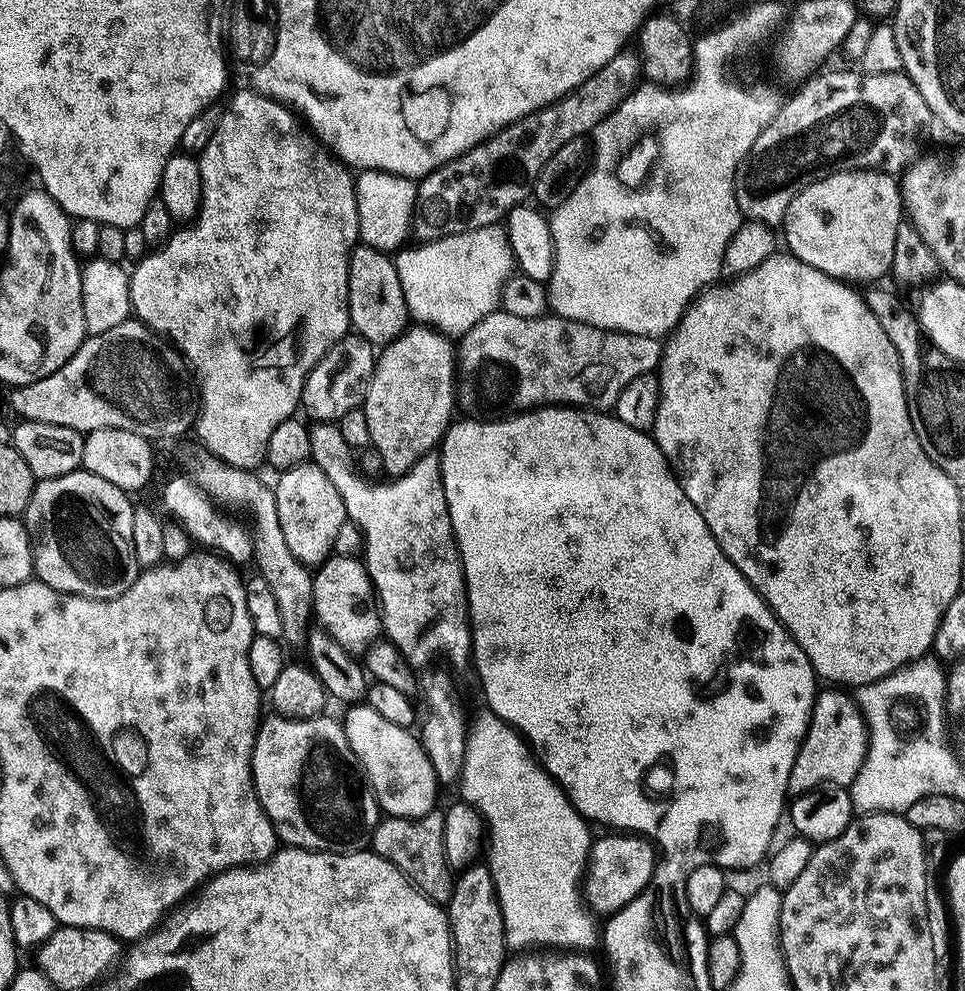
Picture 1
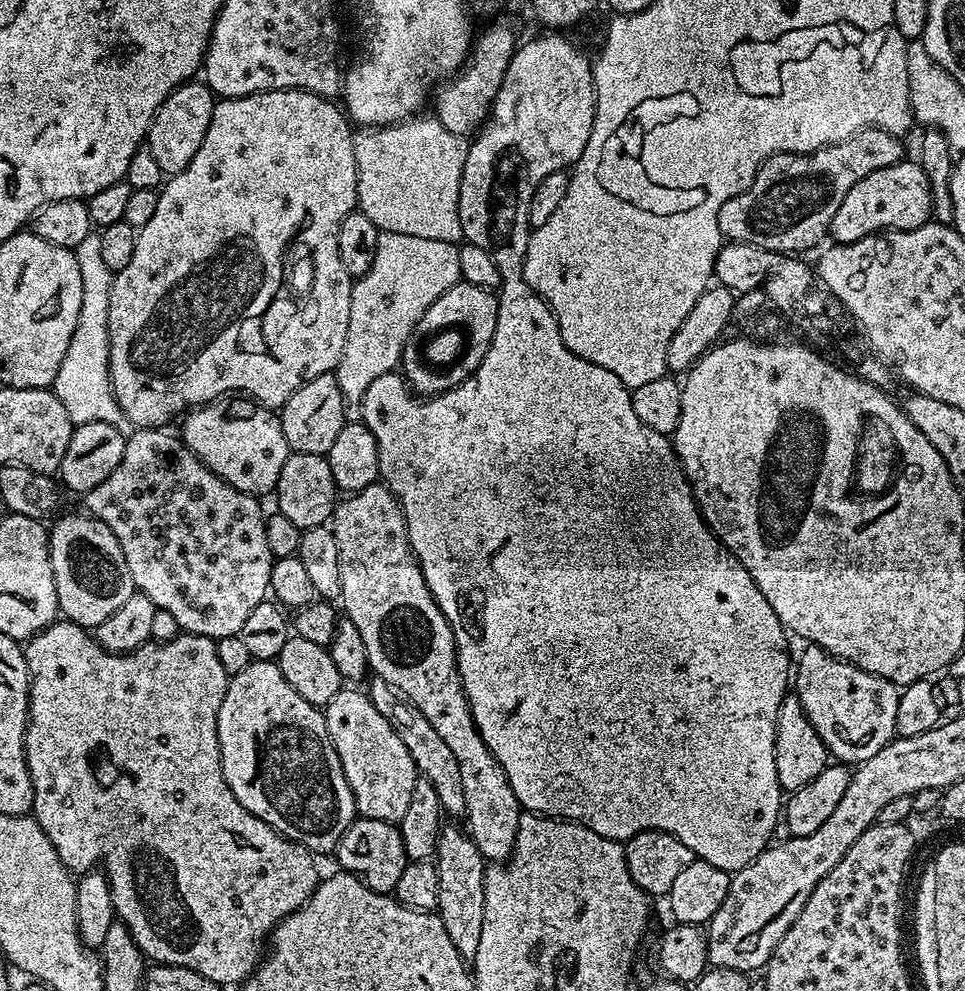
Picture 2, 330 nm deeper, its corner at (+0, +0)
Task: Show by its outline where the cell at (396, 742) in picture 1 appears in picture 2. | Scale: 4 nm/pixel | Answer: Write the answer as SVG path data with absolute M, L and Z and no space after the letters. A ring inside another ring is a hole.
M341 687L332 701L322 708L334 750L338 750L342 762L342 774L346 774L346 782L356 799L357 813L363 819L399 825L418 779L414 758L410 758L410 750L406 750L402 738L394 734L394 726L374 710L371 698L352 688L355 687Z

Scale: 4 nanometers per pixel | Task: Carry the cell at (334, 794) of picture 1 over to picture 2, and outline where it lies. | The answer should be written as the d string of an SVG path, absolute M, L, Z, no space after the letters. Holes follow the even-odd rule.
M253 660L250 666L246 666L246 670L242 670L242 674L229 679L226 698L222 698L222 706L218 710L218 742L220 743L220 761L224 777L234 798L243 808L250 810L250 814L262 818L262 822L266 822L276 832L281 832L286 839L303 844L313 854L335 853L342 834L346 834L346 830L352 825L353 820L357 819L356 799L346 782L346 774L342 774L342 762L338 758L338 750L334 750L334 742L330 738L330 730L324 721L323 711L317 705L306 702L306 698L302 698L302 694L298 694L298 690L294 690L294 686L290 686L290 682L286 682L279 663L271 660Z

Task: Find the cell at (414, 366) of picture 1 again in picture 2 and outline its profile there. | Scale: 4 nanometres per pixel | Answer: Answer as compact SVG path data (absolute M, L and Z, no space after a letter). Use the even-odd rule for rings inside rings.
M459 282L450 290L446 290L446 294L442 294L442 298L438 298L438 302L434 302L430 310L426 310L426 314L422 314L418 326L408 339L408 345L404 348L402 375L412 391L425 398L436 396L440 392L457 388L462 381L470 378L474 370L478 370L482 358L486 358L486 350L494 338L499 305L497 293L490 288Z

